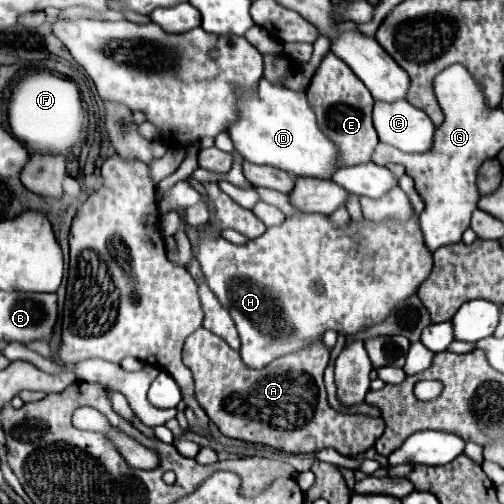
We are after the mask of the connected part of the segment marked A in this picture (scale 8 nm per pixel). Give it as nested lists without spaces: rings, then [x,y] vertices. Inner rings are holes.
[[[200,327],[196,329],[184,343],[182,361],[192,371],[194,377],[194,391],[196,401],[206,411],[208,419],[220,429],[222,435],[246,443],[262,443],[276,451],[284,453],[318,453],[322,449],[336,449],[344,457],[358,457],[366,449],[374,445],[374,441],[382,435],[384,423],[382,419],[370,419],[364,415],[348,415],[348,413],[336,413],[328,401],[326,401],[326,389],[324,389],[324,369],[330,359],[330,351],[322,345],[322,341],[316,341],[296,353],[284,355],[276,361],[272,361],[264,369],[250,369],[242,363],[240,353],[230,349],[220,337],[210,333],[208,329]]]

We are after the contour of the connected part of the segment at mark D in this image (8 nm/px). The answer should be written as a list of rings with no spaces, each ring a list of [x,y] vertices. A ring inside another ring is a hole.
[[[262,77],[258,89],[240,91],[238,119],[226,127],[234,149],[252,163],[272,165],[298,177],[332,177],[336,171],[336,147],[320,133],[314,111],[306,101],[306,93],[290,91],[280,85],[272,85]]]

